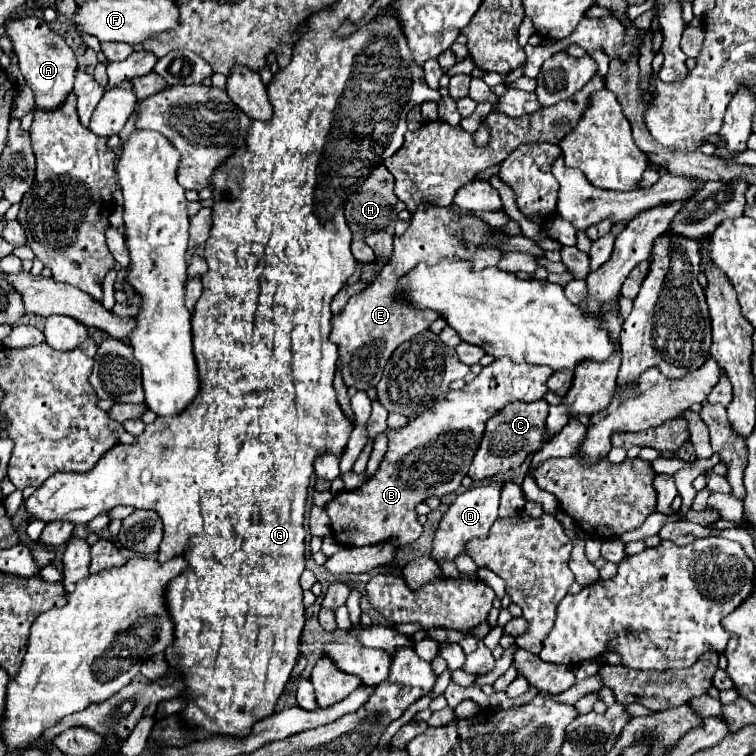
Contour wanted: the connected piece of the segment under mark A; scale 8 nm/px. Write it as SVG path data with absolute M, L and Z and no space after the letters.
M24 17L24 19L12 19L6 25L6 31L12 39L14 51L18 55L20 71L34 91L36 109L40 111L56 111L66 97L72 93L74 87L74 71L76 71L76 55L66 45L66 41L54 33L48 23L40 17Z

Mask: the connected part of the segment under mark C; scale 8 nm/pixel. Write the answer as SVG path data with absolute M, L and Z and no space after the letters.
M534 401L530 405L506 405L502 413L492 417L486 423L486 435L482 437L482 445L470 465L468 477L472 481L484 481L488 477L506 473L508 469L516 469L524 463L524 459L542 449L542 435L544 435L544 421L548 415L548 403Z

